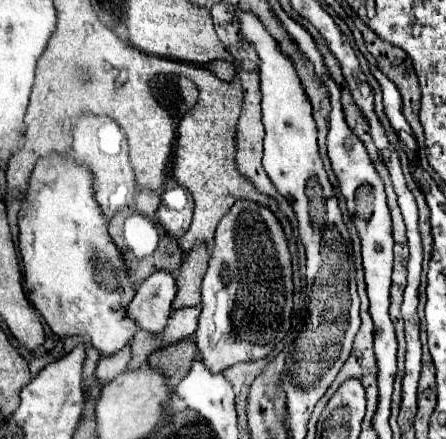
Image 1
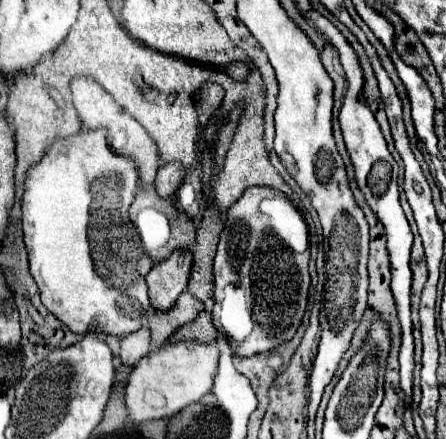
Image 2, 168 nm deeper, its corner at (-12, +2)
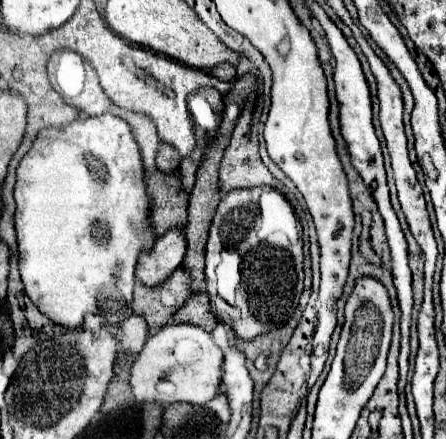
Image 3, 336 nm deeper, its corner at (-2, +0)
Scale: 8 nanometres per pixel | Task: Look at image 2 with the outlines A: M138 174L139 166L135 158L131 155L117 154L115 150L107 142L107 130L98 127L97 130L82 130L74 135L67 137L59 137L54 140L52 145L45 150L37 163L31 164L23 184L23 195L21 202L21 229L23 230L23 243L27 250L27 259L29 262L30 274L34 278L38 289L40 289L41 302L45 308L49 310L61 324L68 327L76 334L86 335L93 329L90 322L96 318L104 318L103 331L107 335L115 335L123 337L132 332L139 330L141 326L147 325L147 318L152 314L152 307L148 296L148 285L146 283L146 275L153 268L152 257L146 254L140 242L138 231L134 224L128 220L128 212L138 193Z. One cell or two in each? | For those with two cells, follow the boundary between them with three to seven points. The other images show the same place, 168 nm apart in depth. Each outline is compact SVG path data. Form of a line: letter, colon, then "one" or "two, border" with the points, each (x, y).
A: one

